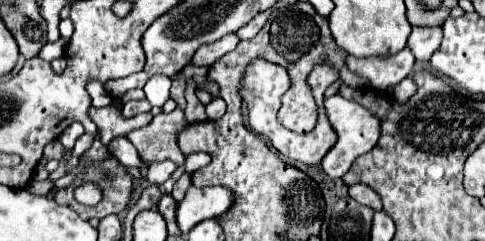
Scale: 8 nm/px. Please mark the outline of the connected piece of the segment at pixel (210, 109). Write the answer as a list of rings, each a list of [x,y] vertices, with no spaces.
[[[217,96],[217,98],[213,98],[205,108],[207,108],[207,118],[209,118],[209,120],[217,120],[217,118],[221,118],[221,116],[225,114],[227,104],[225,104],[223,98]]]

